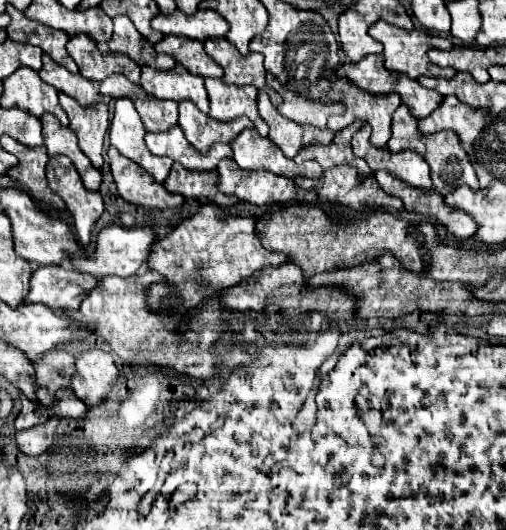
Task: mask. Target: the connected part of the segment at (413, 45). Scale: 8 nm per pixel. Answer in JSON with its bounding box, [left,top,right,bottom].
[369,21,454,79]

